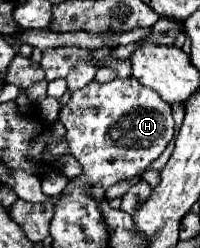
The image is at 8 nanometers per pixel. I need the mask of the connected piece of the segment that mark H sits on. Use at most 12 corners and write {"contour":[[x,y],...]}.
{"contour":[[133,76],[89,82],[59,112],[73,186],[109,188],[163,154],[171,106]]}

